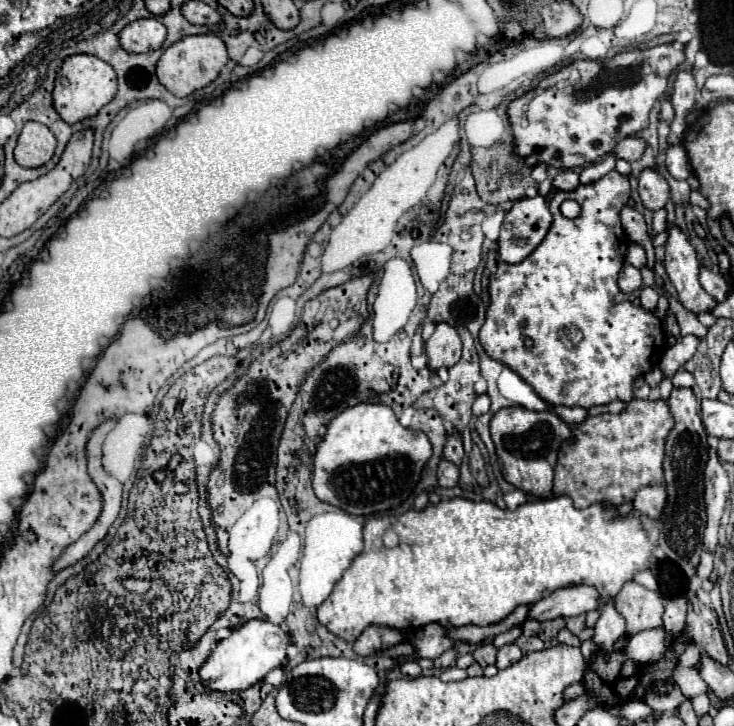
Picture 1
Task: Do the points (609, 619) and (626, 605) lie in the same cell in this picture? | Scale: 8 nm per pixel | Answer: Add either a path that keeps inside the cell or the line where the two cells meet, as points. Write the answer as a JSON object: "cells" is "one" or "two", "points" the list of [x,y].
{"cells":"two","points":[[612,598],[613,605],[615,606],[615,609],[618,611],[618,614],[621,614],[621,617],[624,617],[624,620],[626,621],[628,635]]}

